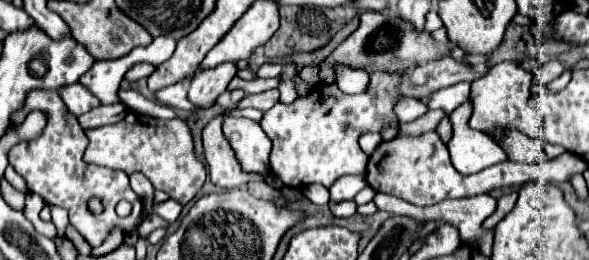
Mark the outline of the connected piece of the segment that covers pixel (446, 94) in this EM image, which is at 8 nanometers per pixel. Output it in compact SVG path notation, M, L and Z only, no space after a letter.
M455 83L451 87L443 87L439 93L431 93L425 103L429 109L443 109L447 115L451 115L451 111L469 97L469 87L471 83Z

